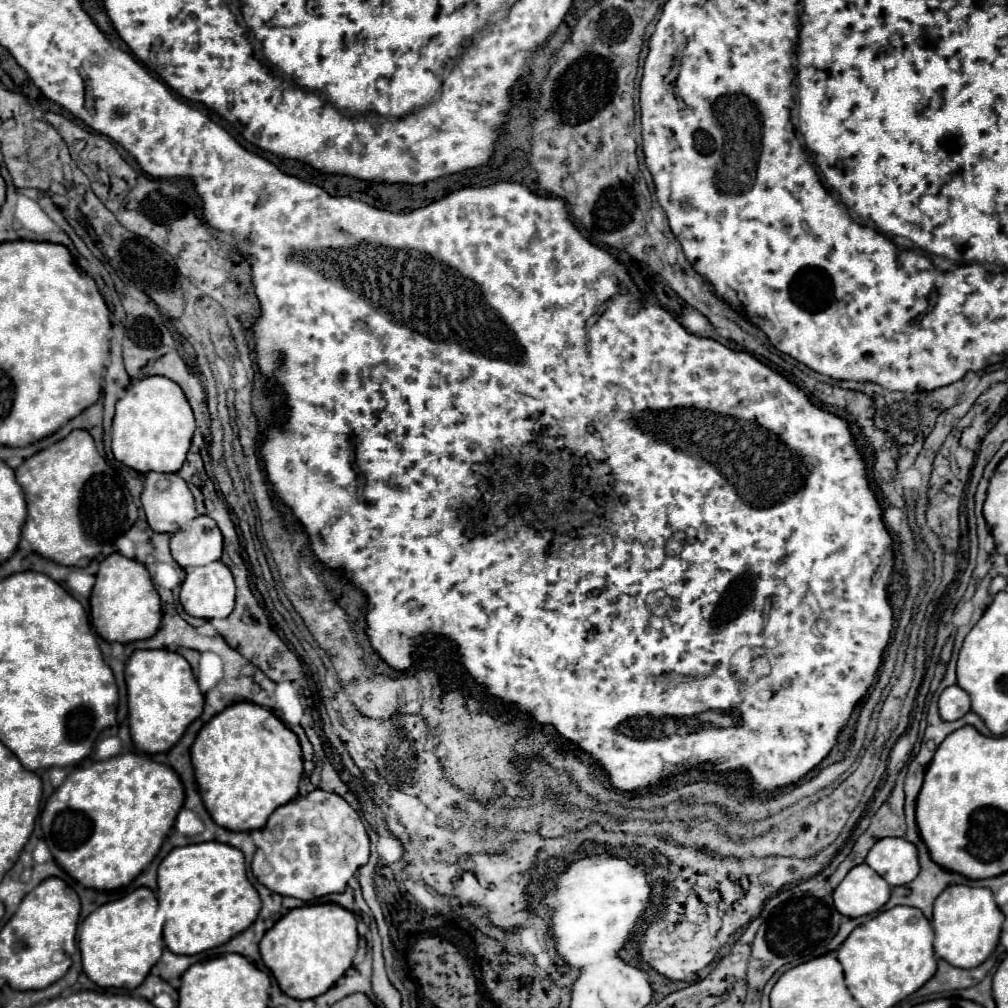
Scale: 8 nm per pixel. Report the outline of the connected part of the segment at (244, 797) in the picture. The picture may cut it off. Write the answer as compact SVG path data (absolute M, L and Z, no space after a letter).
M235 703L217 713L191 747L199 795L217 825L229 831L263 829L269 815L299 793L303 755L297 735L269 709Z

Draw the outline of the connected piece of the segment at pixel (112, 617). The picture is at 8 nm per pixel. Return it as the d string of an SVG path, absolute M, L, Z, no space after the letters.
M119 553L109 555L97 571L97 581L89 599L91 621L95 631L109 643L131 643L149 639L157 633L161 623L161 599L153 587L149 571L135 559Z

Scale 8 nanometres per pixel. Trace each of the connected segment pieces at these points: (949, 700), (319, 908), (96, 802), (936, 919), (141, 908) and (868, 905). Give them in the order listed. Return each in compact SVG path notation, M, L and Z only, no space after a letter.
M951 685L939 695L939 715L943 721L961 719L965 713L969 713L969 709L969 695L959 685Z
M305 905L291 909L265 933L259 945L265 967L275 975L281 991L293 999L323 995L351 967L357 949L357 919L339 905Z
M129 751L129 753L121 753L121 755L115 755L115 757L105 759L105 761L93 761L93 763L87 765L87 767L75 767L75 769L67 775L65 783L47 799L47 803L45 803L45 807L43 807L43 813L41 813L41 831L43 831L45 843L47 843L49 851L51 851L51 855L55 857L57 865L63 867L75 881L79 881L81 885L85 885L85 887L89 887L89 889L113 891L113 889L119 889L119 887L129 885L129 883L153 861L153 857L155 857L157 851L161 849L161 845L163 845L169 829L171 829L173 823L175 823L177 813L179 813L181 807L183 807L183 799L185 799L185 795L183 795L183 785L181 785L181 781L179 781L179 775L177 775L171 767L153 761L153 759L151 759L149 755L145 755L145 753L133 753L133 751Z
M951 885L947 887L933 905L931 925L935 929L935 955L951 963L953 967L973 969L981 965L997 947L999 933L1005 915L997 907L991 889L969 887L969 885Z
M139 887L117 901L101 905L81 923L79 931L85 975L99 987L139 987L163 953L161 929L163 917L157 913L157 897L147 887Z
M867 863L853 867L833 891L835 909L845 917L863 917L881 911L891 887Z

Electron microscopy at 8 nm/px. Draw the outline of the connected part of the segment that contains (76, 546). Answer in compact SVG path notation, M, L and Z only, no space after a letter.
M81 429L71 431L59 443L25 459L25 463L15 473L17 473L17 483L25 491L25 501L27 501L27 511L29 511L25 527L23 527L23 539L29 541L35 553L59 565L87 567L101 553L103 545L115 541L119 535L127 531L127 527L135 523L137 507L135 505L131 507L133 499L125 495L125 489L115 485L115 475L101 475L107 469L109 467L105 459L95 449L93 437Z

